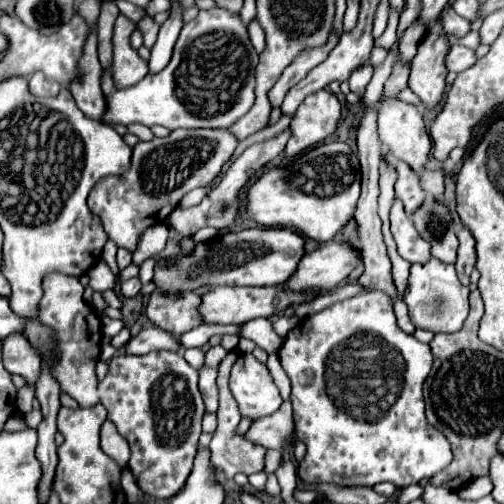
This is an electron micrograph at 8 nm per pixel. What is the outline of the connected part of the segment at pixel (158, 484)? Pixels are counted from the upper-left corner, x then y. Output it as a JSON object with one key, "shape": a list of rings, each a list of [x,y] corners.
{"shape":[[[150,352],[144,356],[120,354],[110,360],[110,370],[98,386],[100,402],[108,410],[108,418],[130,444],[130,468],[136,484],[156,500],[166,500],[180,492],[192,472],[198,452],[198,438],[202,434],[200,422],[204,416],[204,402],[198,392],[198,370],[186,364],[176,352]]]}

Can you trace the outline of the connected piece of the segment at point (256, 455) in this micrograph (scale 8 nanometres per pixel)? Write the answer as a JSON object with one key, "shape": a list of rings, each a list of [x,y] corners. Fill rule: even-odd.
{"shape":[[[228,352],[226,358],[220,362],[218,366],[218,390],[220,390],[220,408],[218,408],[218,426],[216,426],[216,432],[212,436],[212,442],[210,442],[210,460],[216,468],[220,468],[228,478],[232,478],[236,472],[244,472],[246,476],[248,474],[254,474],[254,472],[260,472],[264,470],[264,452],[266,448],[264,446],[256,446],[254,442],[246,440],[242,434],[236,434],[236,428],[238,428],[238,422],[240,422],[240,410],[238,410],[238,404],[228,388],[228,378],[230,378],[230,368],[232,364],[236,362],[236,352]]]}

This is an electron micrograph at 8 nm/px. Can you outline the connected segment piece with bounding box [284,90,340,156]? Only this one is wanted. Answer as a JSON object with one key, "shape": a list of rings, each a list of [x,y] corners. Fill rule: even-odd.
{"shape":[[[320,90],[316,94],[310,94],[310,98],[304,100],[294,114],[294,120],[290,124],[292,136],[286,144],[284,156],[292,156],[330,136],[336,130],[338,120],[340,102],[332,92]]]}

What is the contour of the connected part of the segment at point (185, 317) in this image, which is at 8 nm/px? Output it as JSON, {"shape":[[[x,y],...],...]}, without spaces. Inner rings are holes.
{"shape":[[[160,292],[150,294],[150,302],[146,306],[145,315],[154,326],[160,326],[164,330],[172,330],[176,336],[200,326],[200,316],[196,312],[200,304],[200,296],[196,294],[184,294],[182,298],[166,298]]]}

